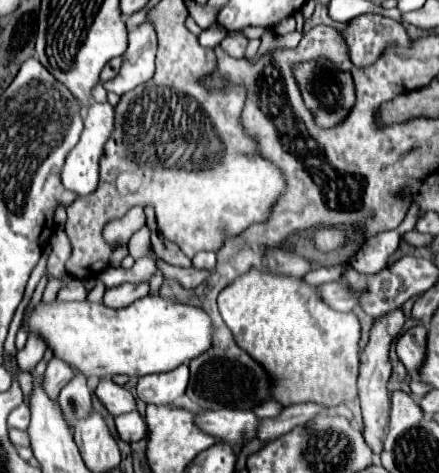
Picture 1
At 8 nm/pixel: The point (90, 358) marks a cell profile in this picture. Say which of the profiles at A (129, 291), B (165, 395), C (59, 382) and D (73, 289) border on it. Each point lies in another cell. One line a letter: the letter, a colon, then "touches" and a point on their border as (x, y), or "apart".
A: touches (123, 306)
B: touches (162, 372)
C: touches (67, 363)
D: touches (71, 300)

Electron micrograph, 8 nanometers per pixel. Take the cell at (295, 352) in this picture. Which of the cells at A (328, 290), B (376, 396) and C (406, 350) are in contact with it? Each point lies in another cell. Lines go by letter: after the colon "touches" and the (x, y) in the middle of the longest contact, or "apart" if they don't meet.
A: touches (328, 305)
B: touches (357, 376)
C: apart

